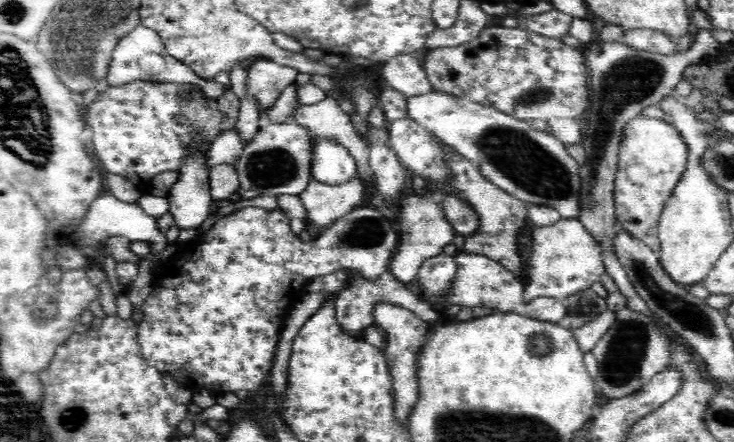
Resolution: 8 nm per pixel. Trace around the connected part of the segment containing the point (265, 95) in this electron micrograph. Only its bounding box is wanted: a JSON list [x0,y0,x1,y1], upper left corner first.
[247,58,300,109]

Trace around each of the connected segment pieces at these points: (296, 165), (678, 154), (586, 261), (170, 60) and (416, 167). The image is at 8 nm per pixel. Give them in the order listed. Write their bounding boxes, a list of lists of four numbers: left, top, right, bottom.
[[234,121,311,196],[614,114,688,252],[524,217,605,301],[106,25,225,98],[387,117,447,180]]

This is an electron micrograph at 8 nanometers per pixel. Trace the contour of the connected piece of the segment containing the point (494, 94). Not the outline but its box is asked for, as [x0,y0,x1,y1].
[424,25,590,120]

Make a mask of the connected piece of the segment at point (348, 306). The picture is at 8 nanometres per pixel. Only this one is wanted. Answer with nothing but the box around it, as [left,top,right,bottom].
[335,271,443,332]

